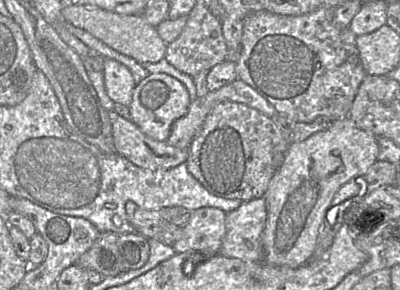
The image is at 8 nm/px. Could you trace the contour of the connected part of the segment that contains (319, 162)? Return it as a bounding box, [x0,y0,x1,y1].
[218,117,378,268]

